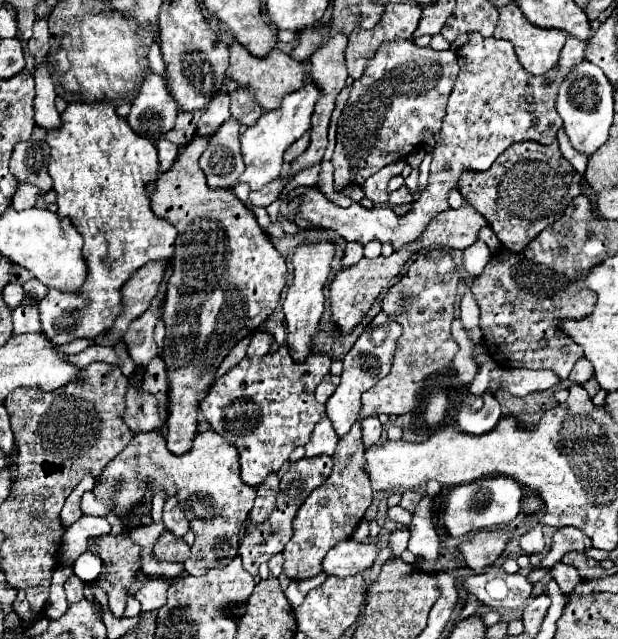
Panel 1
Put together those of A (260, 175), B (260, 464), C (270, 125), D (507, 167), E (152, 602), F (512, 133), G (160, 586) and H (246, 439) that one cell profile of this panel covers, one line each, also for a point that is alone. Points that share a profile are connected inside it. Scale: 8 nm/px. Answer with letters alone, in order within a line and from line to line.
A C
B H
D
E G
F

